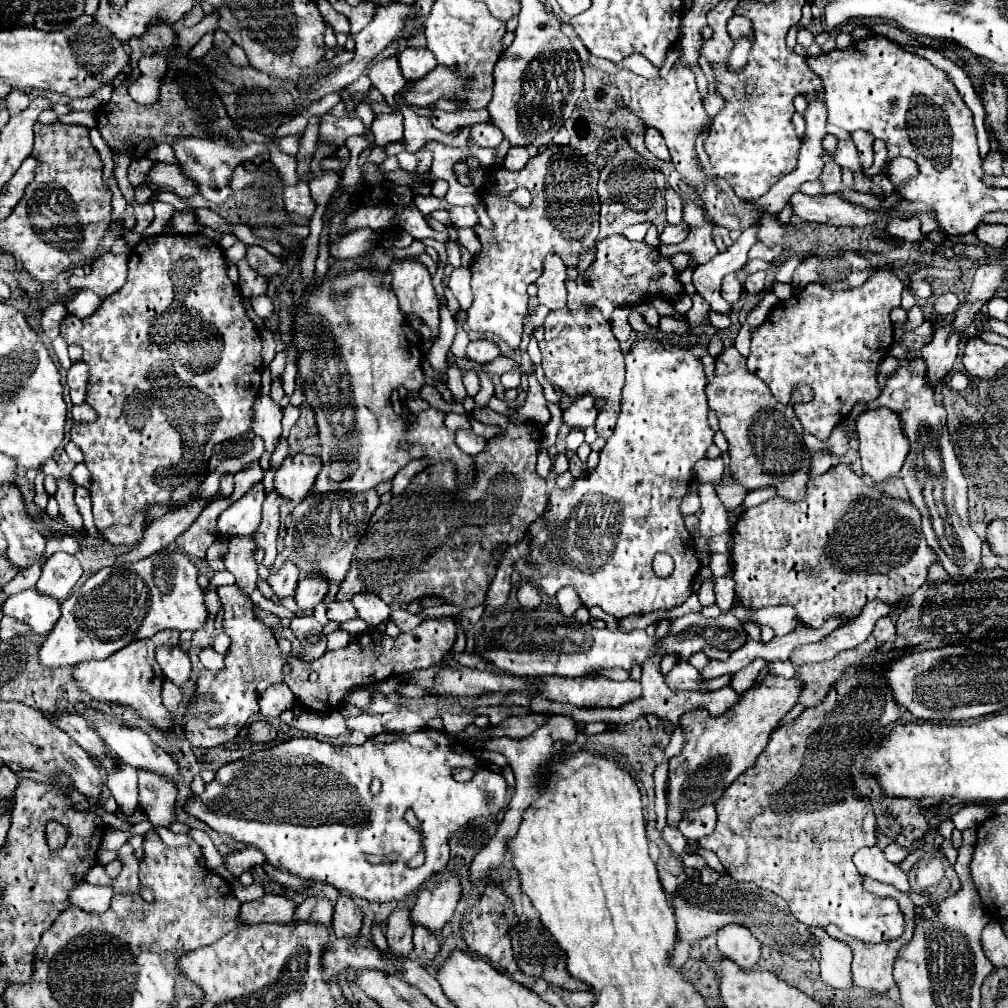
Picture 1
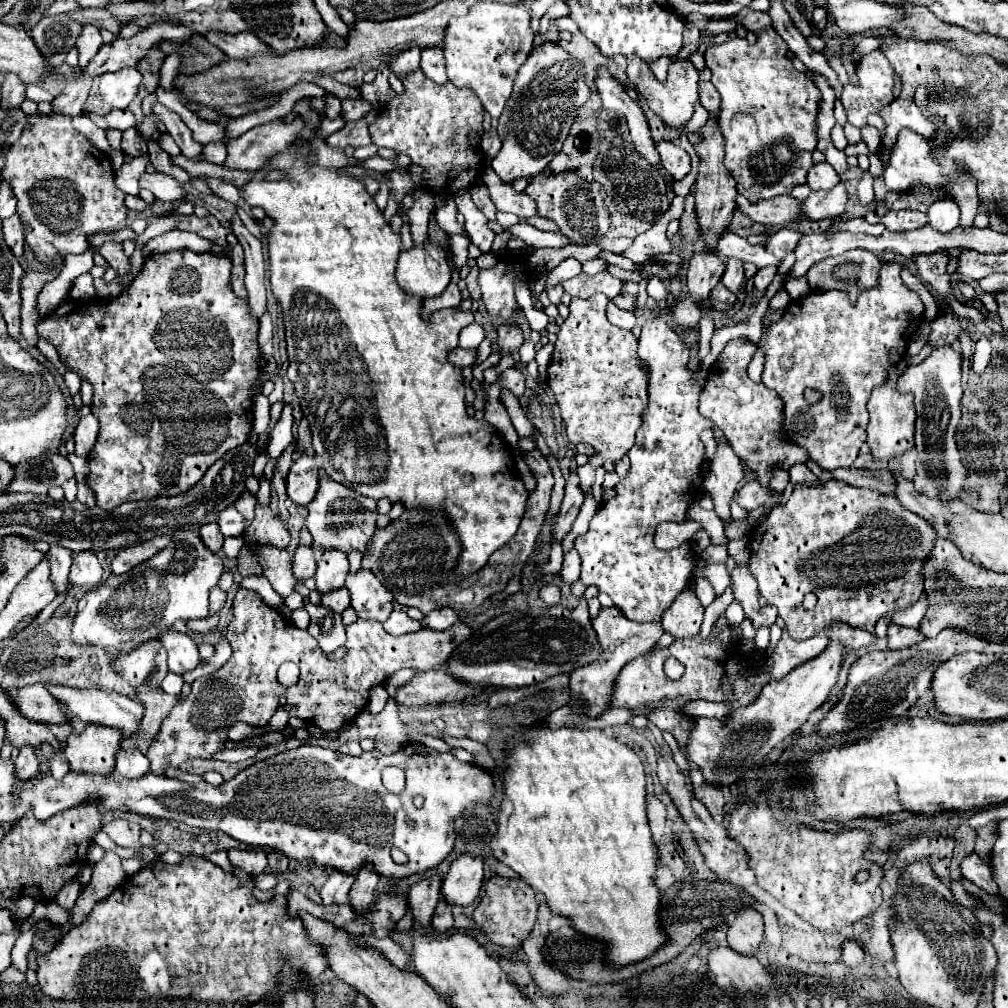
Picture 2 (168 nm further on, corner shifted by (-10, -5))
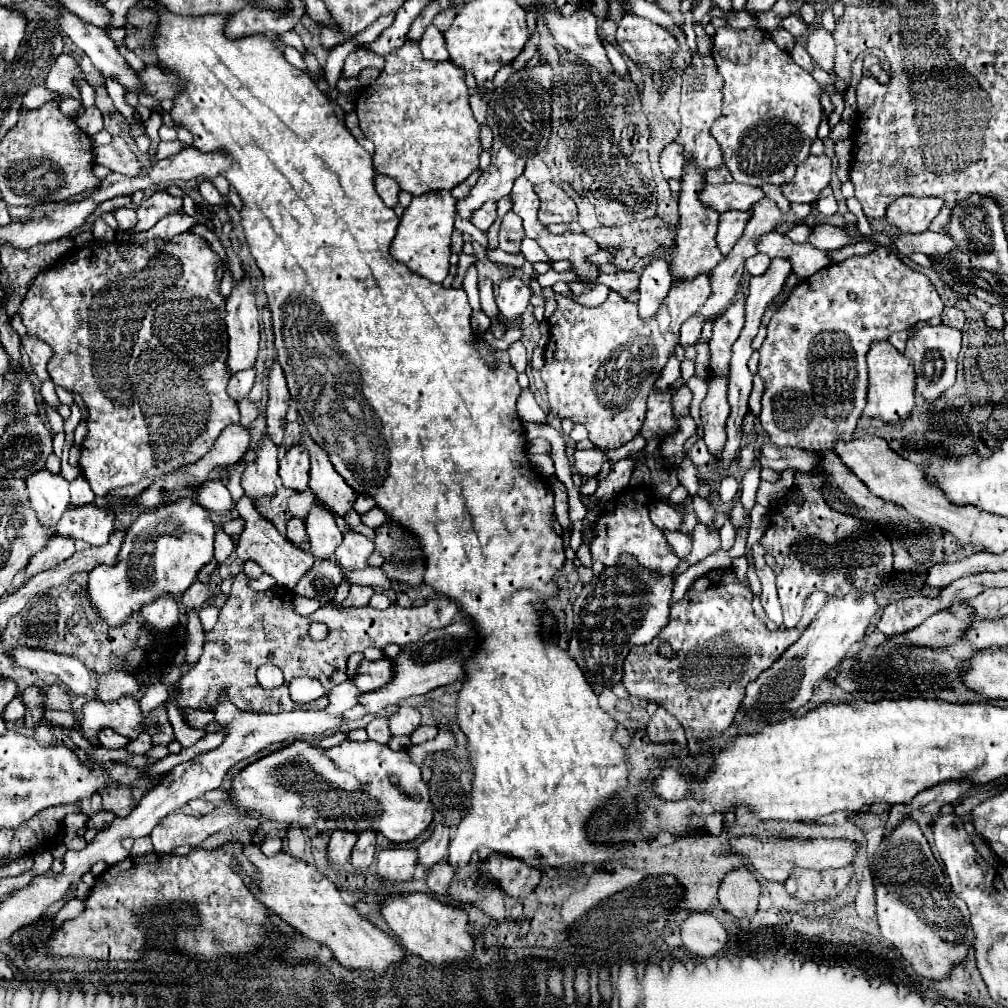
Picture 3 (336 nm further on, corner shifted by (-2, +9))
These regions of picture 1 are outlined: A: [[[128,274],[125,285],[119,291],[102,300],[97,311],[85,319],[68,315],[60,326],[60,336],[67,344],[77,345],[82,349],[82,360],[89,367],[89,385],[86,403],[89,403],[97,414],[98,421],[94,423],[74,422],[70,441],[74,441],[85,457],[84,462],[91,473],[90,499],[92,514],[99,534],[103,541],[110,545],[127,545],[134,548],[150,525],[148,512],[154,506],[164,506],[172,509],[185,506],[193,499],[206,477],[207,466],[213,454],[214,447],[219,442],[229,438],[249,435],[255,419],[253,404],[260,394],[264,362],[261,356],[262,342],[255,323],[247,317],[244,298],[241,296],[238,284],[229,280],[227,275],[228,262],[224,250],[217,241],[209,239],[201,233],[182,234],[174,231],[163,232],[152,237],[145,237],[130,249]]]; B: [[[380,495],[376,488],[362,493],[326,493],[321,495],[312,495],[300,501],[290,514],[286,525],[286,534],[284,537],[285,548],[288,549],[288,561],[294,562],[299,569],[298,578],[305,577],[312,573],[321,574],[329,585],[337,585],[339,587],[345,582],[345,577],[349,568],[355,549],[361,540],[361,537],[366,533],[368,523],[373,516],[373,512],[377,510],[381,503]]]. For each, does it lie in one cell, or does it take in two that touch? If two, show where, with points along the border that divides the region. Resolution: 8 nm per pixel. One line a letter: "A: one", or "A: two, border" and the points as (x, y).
A: one
B: one

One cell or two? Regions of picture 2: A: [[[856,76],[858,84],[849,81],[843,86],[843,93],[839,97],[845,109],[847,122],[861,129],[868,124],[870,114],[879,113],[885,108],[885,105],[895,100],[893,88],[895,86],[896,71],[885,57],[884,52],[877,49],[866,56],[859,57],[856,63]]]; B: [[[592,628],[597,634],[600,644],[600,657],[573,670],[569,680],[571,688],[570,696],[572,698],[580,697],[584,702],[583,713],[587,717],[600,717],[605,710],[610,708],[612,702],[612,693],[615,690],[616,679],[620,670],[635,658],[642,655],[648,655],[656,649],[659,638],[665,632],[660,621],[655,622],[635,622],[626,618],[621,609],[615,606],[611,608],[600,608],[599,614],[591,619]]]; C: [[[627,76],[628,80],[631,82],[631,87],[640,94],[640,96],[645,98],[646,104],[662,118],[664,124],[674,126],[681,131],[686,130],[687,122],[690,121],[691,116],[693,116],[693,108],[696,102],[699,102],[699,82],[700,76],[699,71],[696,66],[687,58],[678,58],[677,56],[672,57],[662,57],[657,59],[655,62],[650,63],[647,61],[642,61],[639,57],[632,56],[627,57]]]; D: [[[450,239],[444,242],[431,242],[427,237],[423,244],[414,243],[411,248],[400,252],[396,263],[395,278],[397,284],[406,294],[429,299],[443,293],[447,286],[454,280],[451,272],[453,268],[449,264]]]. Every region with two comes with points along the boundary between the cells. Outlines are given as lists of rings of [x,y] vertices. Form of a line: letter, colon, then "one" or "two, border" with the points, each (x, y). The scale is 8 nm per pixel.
A: one
B: one
C: two, border (670, 59), (663, 80), (659, 80), (655, 76), (649, 67), (650, 63)
D: one

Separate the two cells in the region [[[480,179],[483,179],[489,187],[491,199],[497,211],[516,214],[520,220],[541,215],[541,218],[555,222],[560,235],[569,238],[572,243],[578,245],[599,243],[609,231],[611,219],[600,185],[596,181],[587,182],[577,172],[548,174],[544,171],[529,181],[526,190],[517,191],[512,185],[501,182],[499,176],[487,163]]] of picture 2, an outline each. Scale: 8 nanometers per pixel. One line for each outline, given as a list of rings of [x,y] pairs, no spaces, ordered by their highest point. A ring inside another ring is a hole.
[[[490,165],[484,167],[480,179],[489,187],[491,199],[497,211],[516,214],[520,220],[534,218],[538,215],[537,203],[527,192],[517,191],[512,185],[500,181]]]
[[[544,171],[529,181],[524,192],[537,203],[538,215],[555,222],[560,235],[569,238],[572,243],[578,245],[599,243],[609,231],[611,219],[600,185],[596,181],[587,182],[577,172],[548,174]]]

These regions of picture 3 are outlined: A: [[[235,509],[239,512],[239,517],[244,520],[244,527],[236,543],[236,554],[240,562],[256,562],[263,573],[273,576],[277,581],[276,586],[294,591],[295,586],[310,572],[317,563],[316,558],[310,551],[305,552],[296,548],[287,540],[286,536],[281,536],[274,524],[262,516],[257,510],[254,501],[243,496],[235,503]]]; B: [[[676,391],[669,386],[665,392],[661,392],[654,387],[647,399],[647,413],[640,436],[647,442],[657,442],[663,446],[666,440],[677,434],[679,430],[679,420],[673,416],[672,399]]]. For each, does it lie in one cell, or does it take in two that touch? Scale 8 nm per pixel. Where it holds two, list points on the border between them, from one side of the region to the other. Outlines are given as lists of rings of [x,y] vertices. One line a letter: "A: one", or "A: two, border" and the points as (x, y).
A: one
B: one

